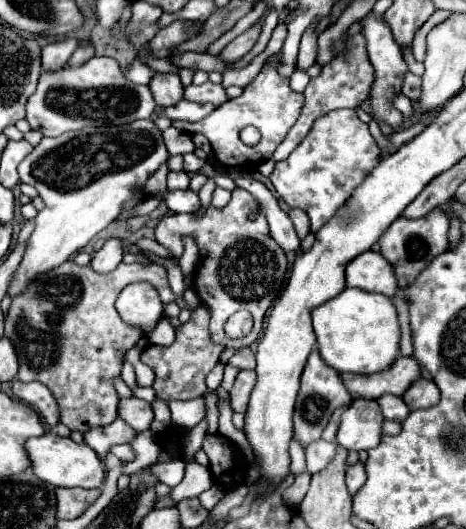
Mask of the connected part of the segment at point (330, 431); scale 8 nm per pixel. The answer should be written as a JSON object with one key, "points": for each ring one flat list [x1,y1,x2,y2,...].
{"points":[[347,405,339,407,339,409,331,415,331,421,329,421,329,425,325,427,325,431,323,431,323,439,325,439,325,441,335,441,335,437,337,437,337,427,339,427,339,417,343,415,345,407,347,407]]}

